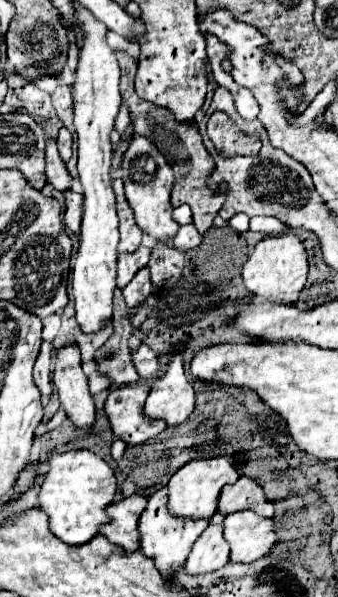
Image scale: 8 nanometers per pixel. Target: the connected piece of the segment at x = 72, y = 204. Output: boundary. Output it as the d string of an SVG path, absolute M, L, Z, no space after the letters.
M66 191L66 213L64 213L64 223L70 231L80 233L80 221L82 221L82 195L74 191Z

